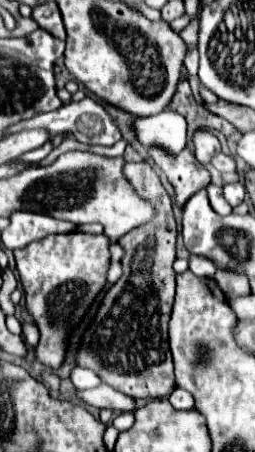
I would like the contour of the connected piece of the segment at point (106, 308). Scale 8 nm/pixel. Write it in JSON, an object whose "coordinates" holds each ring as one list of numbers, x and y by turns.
{"coordinates":[[148,162,126,164,124,170,126,178,134,182,134,190,158,208,158,216,150,224,138,226,122,236,120,246,124,248,124,274,106,292,92,326,82,338,76,360,78,366,96,370,106,384,136,400,166,398,176,386,168,348,168,320,176,286,176,272,172,268,176,260,176,220,170,196]]}

